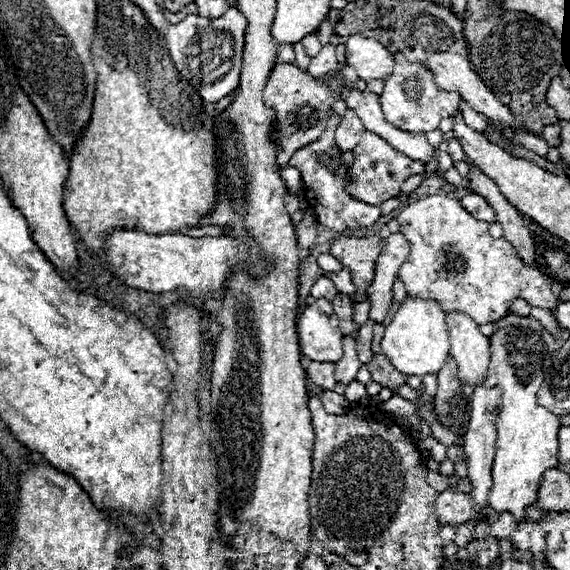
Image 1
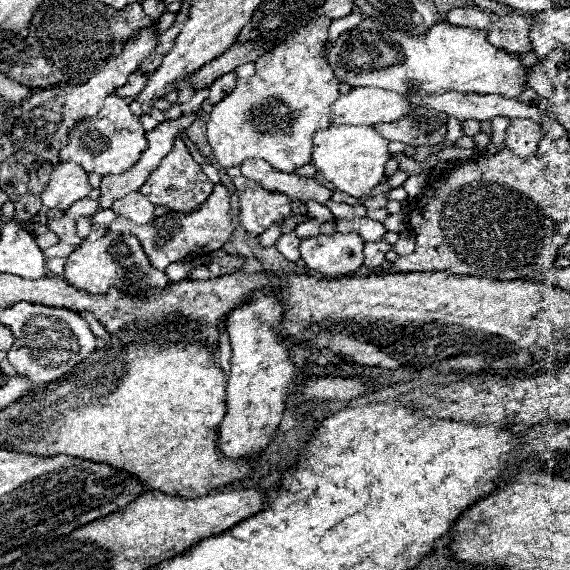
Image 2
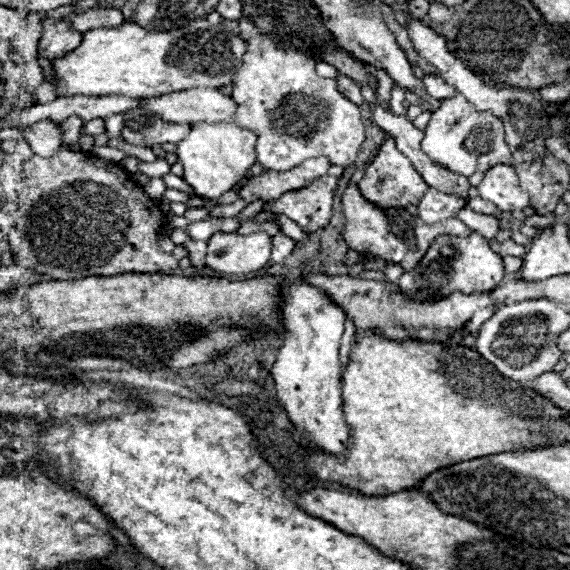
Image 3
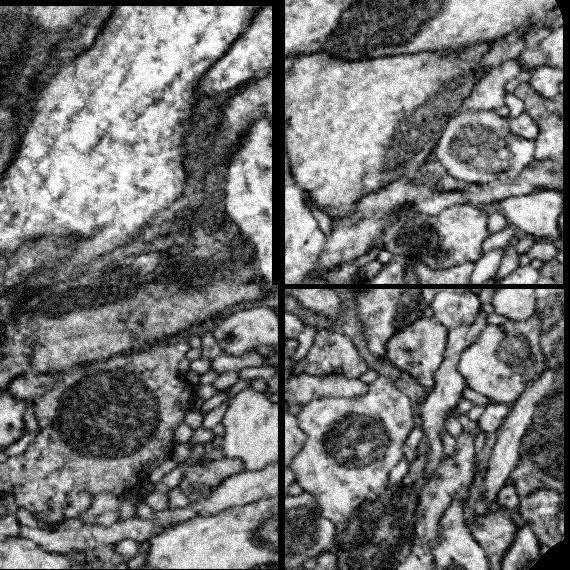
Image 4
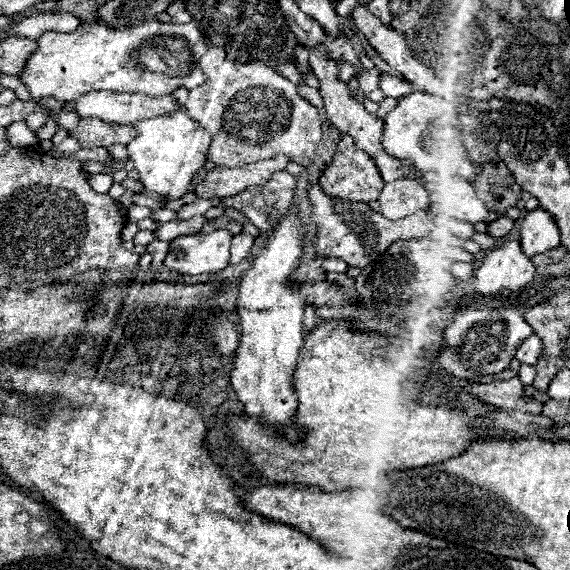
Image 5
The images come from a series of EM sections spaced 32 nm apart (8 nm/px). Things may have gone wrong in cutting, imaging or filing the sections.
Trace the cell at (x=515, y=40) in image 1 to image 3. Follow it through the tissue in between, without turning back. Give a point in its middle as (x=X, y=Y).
(x=501, y=36)

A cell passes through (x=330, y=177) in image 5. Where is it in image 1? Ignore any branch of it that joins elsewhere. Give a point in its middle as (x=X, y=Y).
(x=377, y=171)

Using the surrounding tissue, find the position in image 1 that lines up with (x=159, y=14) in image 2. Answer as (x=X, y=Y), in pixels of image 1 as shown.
(x=545, y=138)

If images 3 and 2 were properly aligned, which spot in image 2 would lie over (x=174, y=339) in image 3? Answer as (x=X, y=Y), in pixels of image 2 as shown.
(x=395, y=339)

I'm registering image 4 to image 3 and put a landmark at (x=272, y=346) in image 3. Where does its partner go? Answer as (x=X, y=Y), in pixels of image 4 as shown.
(x=238, y=238)

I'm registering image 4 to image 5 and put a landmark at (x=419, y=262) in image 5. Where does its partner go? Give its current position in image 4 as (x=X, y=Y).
(x=448, y=241)

